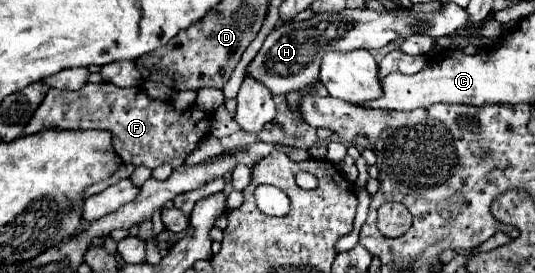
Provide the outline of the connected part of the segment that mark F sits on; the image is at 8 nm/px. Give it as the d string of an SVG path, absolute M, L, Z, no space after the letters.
M87 83L79 91L49 89L25 127L25 135L45 129L107 129L113 133L113 149L123 163L155 169L163 163L181 165L209 133L209 119L211 115L197 107L175 111L169 101L153 101L141 87L123 89L113 83Z

